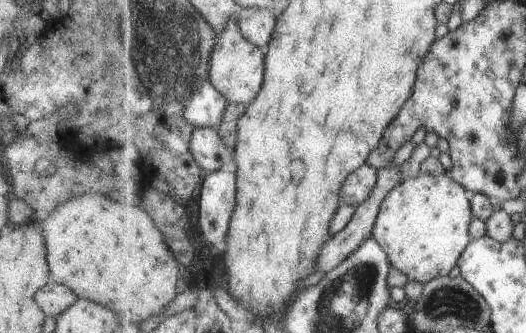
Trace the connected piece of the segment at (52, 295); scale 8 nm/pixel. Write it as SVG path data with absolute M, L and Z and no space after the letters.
M53 279L37 289L33 298L42 313L52 317L67 310L76 301L76 295L70 289Z

